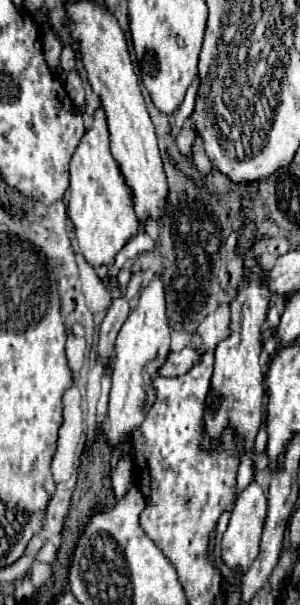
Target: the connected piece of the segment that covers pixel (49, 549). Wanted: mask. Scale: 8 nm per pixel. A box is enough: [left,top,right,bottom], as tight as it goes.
[38,541,58,563]

